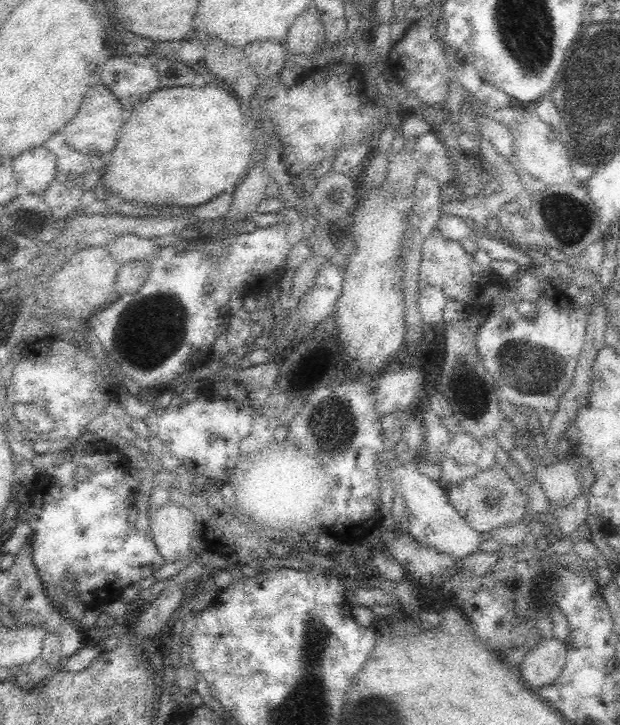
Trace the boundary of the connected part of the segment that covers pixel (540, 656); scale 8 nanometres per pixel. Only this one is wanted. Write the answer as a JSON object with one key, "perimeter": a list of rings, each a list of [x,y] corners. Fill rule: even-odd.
{"perimeter":[[[542,637],[526,652],[524,660],[516,669],[519,672],[522,684],[528,686],[546,686],[554,684],[554,681],[562,674],[564,660],[567,658],[567,650],[564,641]]]}

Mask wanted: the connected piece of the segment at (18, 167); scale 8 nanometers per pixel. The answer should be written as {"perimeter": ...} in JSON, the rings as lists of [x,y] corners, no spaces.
{"perimeter":[[[37,146],[10,159],[16,181],[28,189],[28,194],[38,194],[42,200],[44,190],[56,178],[57,156],[45,146]]]}

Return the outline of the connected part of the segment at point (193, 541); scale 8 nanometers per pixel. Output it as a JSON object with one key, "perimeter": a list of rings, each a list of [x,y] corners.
{"perimeter":[[[166,504],[154,514],[150,527],[146,528],[165,563],[184,558],[199,542],[199,528],[194,525],[194,512],[190,511],[193,510]]]}

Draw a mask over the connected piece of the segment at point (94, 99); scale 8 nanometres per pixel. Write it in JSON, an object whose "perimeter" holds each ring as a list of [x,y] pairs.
{"perimeter":[[[100,86],[90,88],[90,92],[86,92],[82,106],[78,108],[76,116],[70,120],[61,131],[64,134],[66,144],[70,144],[72,148],[86,152],[86,154],[103,154],[108,156],[108,150],[114,148],[116,140],[118,140],[118,132],[122,130],[124,118],[122,118],[122,104],[116,100],[116,96]]]}

